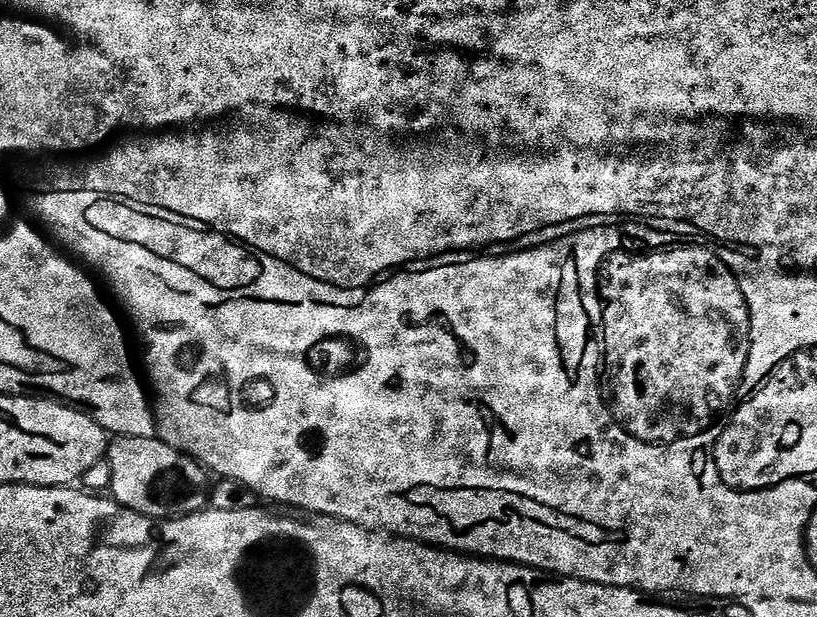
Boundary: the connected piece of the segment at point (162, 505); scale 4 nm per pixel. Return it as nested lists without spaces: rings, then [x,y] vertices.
[[[117,436],[109,443],[106,459],[114,473],[111,499],[124,508],[155,520],[177,520],[209,507],[208,469],[191,456],[174,450],[174,446],[166,446],[166,442],[154,438]]]

